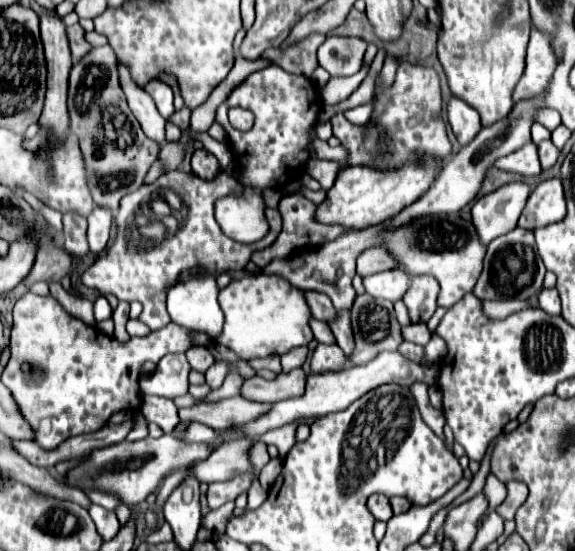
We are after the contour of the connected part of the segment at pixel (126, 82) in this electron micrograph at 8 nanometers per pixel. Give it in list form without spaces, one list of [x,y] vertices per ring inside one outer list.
[[[118,62],[118,76],[120,76],[120,86],[122,86],[124,94],[126,94],[128,106],[132,110],[132,114],[136,116],[136,120],[140,122],[142,130],[146,132],[148,138],[162,144],[164,142],[166,120],[160,116],[158,108],[154,106],[154,100],[150,98],[150,94],[142,86],[138,86],[134,82],[134,78],[130,76],[128,66],[124,66],[120,62]]]

